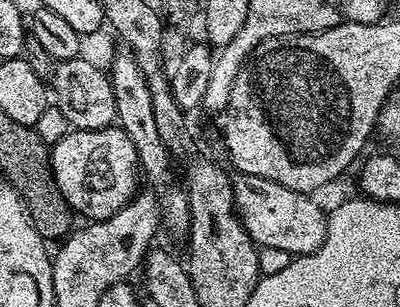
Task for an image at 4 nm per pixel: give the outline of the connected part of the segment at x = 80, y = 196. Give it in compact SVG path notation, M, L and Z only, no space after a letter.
M117 125L105 126L99 130L75 130L71 129L68 136L64 136L64 140L60 140L53 146L50 150L50 163L52 164L52 172L54 173L54 179L56 184L60 188L60 192L64 196L64 200L70 205L71 211L75 215L81 216L83 214L83 219L93 220L95 222L102 222L105 218L111 218L117 210L124 208L136 194L139 189L140 184L138 184L138 178L140 182L140 167L138 164L138 157L136 156L136 148L132 144L132 140L128 140L128 136L124 131L121 130Z

